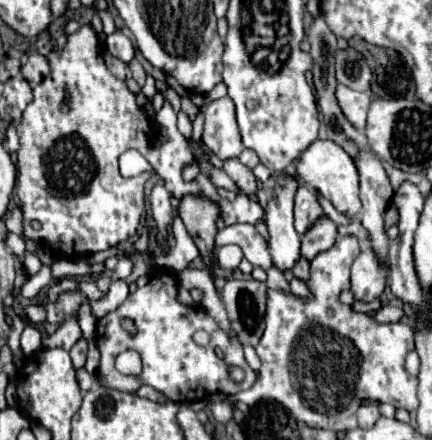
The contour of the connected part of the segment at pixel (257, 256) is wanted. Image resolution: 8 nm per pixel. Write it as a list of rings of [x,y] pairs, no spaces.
[[[238,223],[238,225],[228,225],[226,229],[218,231],[218,235],[215,237],[215,245],[222,247],[222,245],[228,245],[228,243],[238,245],[244,251],[244,257],[252,265],[258,265],[262,269],[272,267],[272,257],[268,253],[268,243],[256,231],[254,225]]]

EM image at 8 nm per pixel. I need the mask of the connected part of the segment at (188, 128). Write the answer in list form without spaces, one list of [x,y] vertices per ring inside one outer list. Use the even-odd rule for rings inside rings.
[[[178,113],[178,131],[186,137],[186,141],[188,141],[188,145],[190,145],[190,149],[192,149],[192,121],[188,119],[188,115],[186,113]]]

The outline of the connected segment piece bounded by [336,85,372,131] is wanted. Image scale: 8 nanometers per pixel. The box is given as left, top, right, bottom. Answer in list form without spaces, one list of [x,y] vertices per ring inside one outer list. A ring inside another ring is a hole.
[[[338,85],[336,87],[336,99],[338,105],[342,109],[342,113],[346,115],[346,119],[356,127],[356,129],[364,129],[366,125],[366,113],[368,113],[368,105],[370,105],[370,95],[348,89],[346,85]]]

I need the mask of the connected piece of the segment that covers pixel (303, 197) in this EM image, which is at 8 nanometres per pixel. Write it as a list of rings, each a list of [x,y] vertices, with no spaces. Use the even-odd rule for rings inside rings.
[[[306,185],[298,187],[294,197],[294,227],[298,235],[304,235],[322,215],[324,211],[316,201],[316,193]]]

